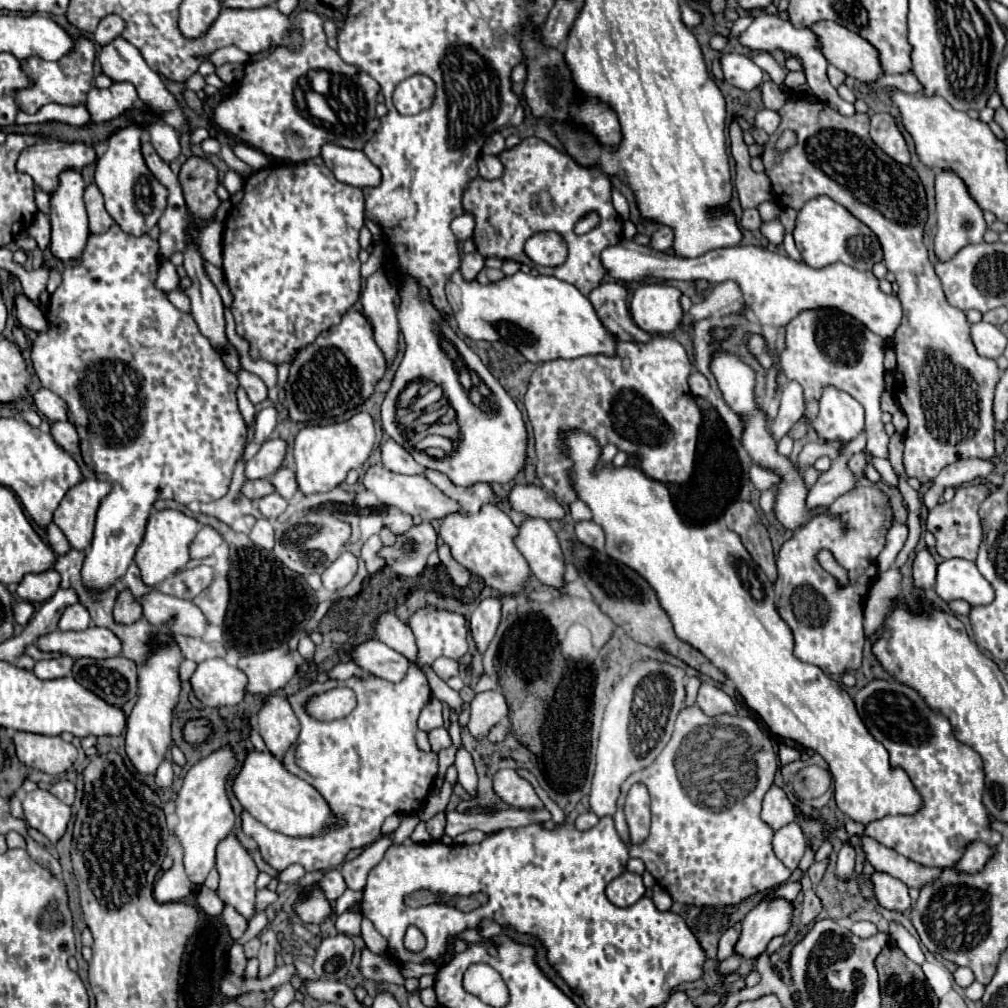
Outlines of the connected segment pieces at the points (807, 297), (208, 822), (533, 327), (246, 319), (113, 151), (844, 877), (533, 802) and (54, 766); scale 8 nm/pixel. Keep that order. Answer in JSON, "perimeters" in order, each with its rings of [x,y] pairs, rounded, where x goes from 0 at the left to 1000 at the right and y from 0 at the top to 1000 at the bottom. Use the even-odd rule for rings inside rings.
{"perimeters":[[[[623,236],[615,238],[611,244],[597,248],[595,258],[601,270],[607,276],[617,280],[629,280],[629,278],[635,280],[641,276],[653,276],[653,278],[694,278],[696,276],[706,282],[712,282],[712,280],[726,278],[734,284],[736,294],[740,298],[740,306],[748,310],[754,321],[764,321],[764,323],[780,323],[796,308],[831,306],[847,313],[867,331],[875,335],[885,335],[895,317],[893,298],[877,292],[865,270],[855,270],[835,260],[810,268],[798,260],[788,260],[782,254],[762,250],[760,246],[752,246],[752,244],[714,246],[714,248],[704,248],[692,256],[673,256],[661,250],[645,248],[643,244],[635,244]]],[[[222,738],[218,744],[212,744],[198,756],[194,756],[185,772],[183,778],[177,786],[175,794],[175,810],[177,817],[173,821],[173,827],[181,835],[183,841],[183,861],[190,877],[200,879],[206,865],[212,859],[212,849],[214,849],[214,839],[220,831],[224,831],[230,825],[232,819],[232,804],[224,788],[224,774],[228,766],[234,760],[234,748],[228,738]]],[[[452,268],[442,280],[442,296],[448,315],[460,333],[512,343],[526,359],[589,351],[607,353],[611,349],[611,337],[593,317],[585,298],[571,284],[552,274],[528,274],[514,268],[496,280],[476,284],[472,278],[460,278]]],[[[302,161],[302,163],[286,163],[286,165],[266,165],[260,169],[250,171],[244,179],[242,179],[242,196],[238,202],[234,202],[226,216],[222,218],[222,232],[220,232],[220,268],[222,268],[222,276],[224,282],[228,286],[230,292],[230,312],[234,317],[234,329],[236,333],[244,335],[248,341],[248,353],[250,357],[266,357],[274,363],[290,359],[294,355],[294,351],[310,341],[313,337],[313,333],[329,323],[333,323],[333,319],[337,319],[337,315],[341,313],[343,308],[349,306],[349,302],[357,296],[357,288],[359,288],[359,274],[357,274],[357,258],[355,258],[355,250],[357,250],[357,242],[355,242],[355,230],[361,224],[361,194],[357,187],[339,183],[331,177],[329,169],[325,169],[325,165],[321,163],[312,163],[312,161]]],[[[135,121],[115,127],[107,137],[107,149],[101,155],[97,155],[93,171],[95,185],[103,194],[107,212],[123,230],[131,234],[141,234],[151,224],[155,224],[157,216],[161,214],[161,208],[165,206],[165,194],[167,194],[167,188],[151,175],[141,157],[139,149],[141,133],[143,127]]],[[[839,835],[835,839],[835,843],[831,845],[831,853],[829,853],[829,869],[835,875],[843,875],[847,871],[847,841],[843,839],[843,835]]],[[[494,764],[488,770],[488,780],[490,780],[490,786],[494,788],[494,792],[508,802],[512,802],[512,800],[538,802],[540,800],[536,796],[536,792],[532,790],[530,782],[520,772],[516,772],[510,764]]],[[[16,726],[14,738],[20,756],[46,768],[63,768],[75,756],[73,738],[63,736],[60,730]]]]}

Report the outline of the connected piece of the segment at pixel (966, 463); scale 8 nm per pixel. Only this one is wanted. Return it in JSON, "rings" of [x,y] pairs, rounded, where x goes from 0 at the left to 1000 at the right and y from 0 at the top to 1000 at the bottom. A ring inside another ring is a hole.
{"rings":[[[958,454],[958,456],[938,462],[925,476],[923,484],[915,490],[915,498],[917,498],[919,506],[925,506],[931,500],[933,492],[937,490],[937,486],[940,482],[956,482],[956,480],[970,478],[970,476],[978,474],[984,466],[986,466],[986,460],[982,456],[972,456],[972,454]]]}

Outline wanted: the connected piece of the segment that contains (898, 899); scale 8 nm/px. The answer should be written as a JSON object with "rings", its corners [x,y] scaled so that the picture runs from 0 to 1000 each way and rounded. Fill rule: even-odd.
{"rings":[[[865,865],[863,875],[867,881],[867,889],[873,899],[881,903],[891,903],[891,905],[901,905],[903,903],[903,889],[901,889],[901,879],[893,875],[891,871],[877,867],[877,865]]]}

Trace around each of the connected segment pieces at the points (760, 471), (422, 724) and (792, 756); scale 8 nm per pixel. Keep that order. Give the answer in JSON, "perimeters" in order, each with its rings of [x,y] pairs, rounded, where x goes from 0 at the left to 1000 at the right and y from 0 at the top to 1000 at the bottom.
{"perimeters":[[[[746,460],[744,462],[744,476],[746,476],[746,480],[752,484],[752,486],[760,486],[760,484],[766,484],[766,482],[770,482],[770,470],[768,468],[764,468],[764,466],[758,466],[758,464],[754,464],[754,462],[750,462],[750,460]]],[[[429,692],[427,698],[419,704],[415,712],[415,722],[421,726],[427,726],[431,722],[437,722],[440,718],[438,714],[438,696],[435,692]]],[[[774,738],[772,752],[774,752],[774,758],[782,758],[782,756],[788,756],[788,754],[794,754],[794,746],[790,742],[786,742],[786,740]]]]}

